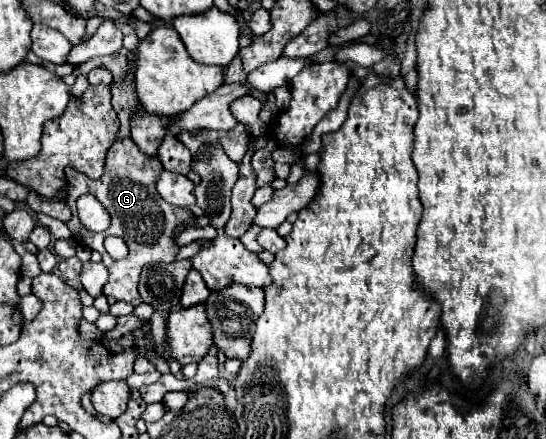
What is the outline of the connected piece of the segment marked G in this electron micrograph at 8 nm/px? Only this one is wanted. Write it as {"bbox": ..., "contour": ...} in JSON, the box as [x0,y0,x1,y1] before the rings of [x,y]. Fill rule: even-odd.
{"bbox":[65,138,193,306],"contour":[[[119,138],[117,142],[111,144],[111,148],[107,152],[107,162],[105,162],[105,174],[99,180],[91,180],[91,184],[87,184],[87,176],[77,172],[75,168],[71,168],[71,166],[65,168],[65,178],[71,186],[69,188],[69,208],[73,210],[73,218],[67,222],[67,226],[73,234],[73,238],[81,246],[87,246],[91,250],[101,252],[103,264],[109,270],[109,280],[103,288],[103,294],[113,296],[117,300],[123,300],[131,306],[141,304],[137,284],[139,284],[139,274],[141,274],[143,266],[149,262],[173,262],[175,254],[177,254],[177,246],[175,246],[171,234],[179,224],[183,224],[185,220],[189,220],[193,216],[191,212],[185,212],[185,210],[181,212],[179,208],[167,204],[157,194],[155,180],[161,170],[163,170],[163,166],[159,164],[159,158],[141,152],[131,138]],[[85,192],[93,194],[111,216],[111,226],[103,232],[103,236],[121,236],[127,242],[129,256],[125,260],[109,258],[109,254],[103,248],[103,240],[97,240],[99,234],[89,232],[79,222],[79,216],[75,212],[75,202]]]}

